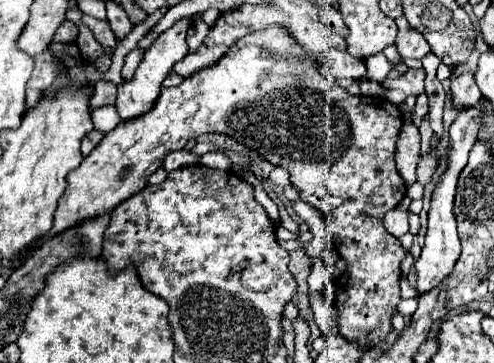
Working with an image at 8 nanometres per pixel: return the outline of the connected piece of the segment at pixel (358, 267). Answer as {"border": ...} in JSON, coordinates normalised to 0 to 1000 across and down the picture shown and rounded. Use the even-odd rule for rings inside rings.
{"border":[[[545,72],[524,94],[508,94],[476,116],[443,182],[407,193],[391,215],[374,215],[354,242],[330,242],[310,303],[245,336],[213,369],[164,457],[136,479],[136,518],[119,545],[107,628],[75,667],[75,678],[172,606],[221,590],[249,551],[289,523],[302,485],[330,457],[334,430],[350,413],[374,408],[379,386],[419,364],[447,364],[516,413],[549,452],[581,463],[589,507],[605,523],[605,545],[650,579],[662,612],[662,639],[674,650],[674,678],[686,711],[702,722],[702,744],[686,766],[666,771],[658,788],[658,815],[674,826],[682,854],[686,920],[715,942],[751,937],[759,953],[771,953],[779,926],[791,915],[791,871],[804,860],[804,832],[812,826],[808,760],[812,716],[820,711],[820,689],[808,661],[775,628],[775,595],[791,573],[808,567],[824,529],[824,512],[800,463],[800,402],[812,347],[816,320],[808,292],[779,270],[763,270],[759,287],[755,270],[702,259],[702,248],[658,215],[650,193],[638,193],[638,171],[630,171],[630,160],[613,160],[613,149],[605,149],[605,127],[597,127],[597,110],[581,94],[581,83]]]}

